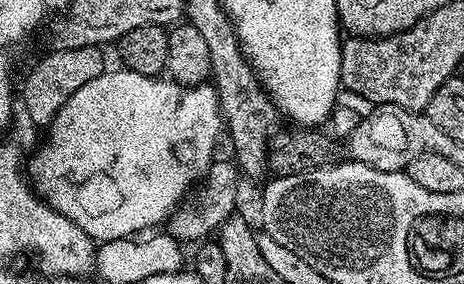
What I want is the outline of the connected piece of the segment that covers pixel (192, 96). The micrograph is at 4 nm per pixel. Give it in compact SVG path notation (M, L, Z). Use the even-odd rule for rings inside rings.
M126 68L118 69L104 69L103 74L97 76L97 80L89 80L89 84L77 88L77 92L73 92L73 96L69 96L69 100L65 100L63 107L55 114L55 119L51 121L50 126L46 127L44 134L47 135L44 138L42 135L41 141L36 145L25 166L35 193L43 201L49 203L54 210L61 212L61 216L69 216L69 220L73 220L73 224L77 224L77 228L81 228L99 244L118 238L139 236L152 228L162 227L159 225L162 222L164 225L175 213L177 207L182 203L179 201L186 196L187 189L194 182L196 185L202 180L212 162L216 161L215 145L218 144L219 137L222 134L224 137L225 134L223 111L219 109L219 94L215 91L214 85L183 86L180 82L171 81L170 77L167 76L151 77L149 75L139 75L137 72Z

